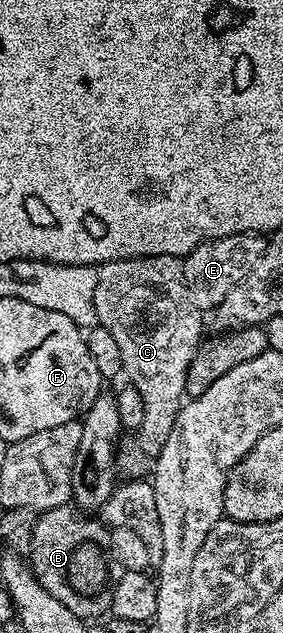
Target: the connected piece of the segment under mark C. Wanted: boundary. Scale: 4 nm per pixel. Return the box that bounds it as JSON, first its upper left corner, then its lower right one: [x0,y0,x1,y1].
[95,255,203,455]

